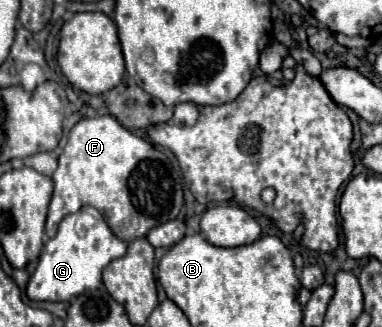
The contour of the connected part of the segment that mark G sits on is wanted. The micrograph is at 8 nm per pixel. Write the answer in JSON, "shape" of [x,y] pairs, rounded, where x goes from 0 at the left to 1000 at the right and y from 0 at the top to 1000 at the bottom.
{"shape":[[[220,630],[199,654],[178,654],[157,679],[147,722],[115,746],[68,899],[86,920],[173,924],[188,905],[209,905],[209,893],[251,887],[267,869],[267,826],[293,795],[325,783],[330,758],[335,746],[293,716],[267,654],[241,630]]]}

